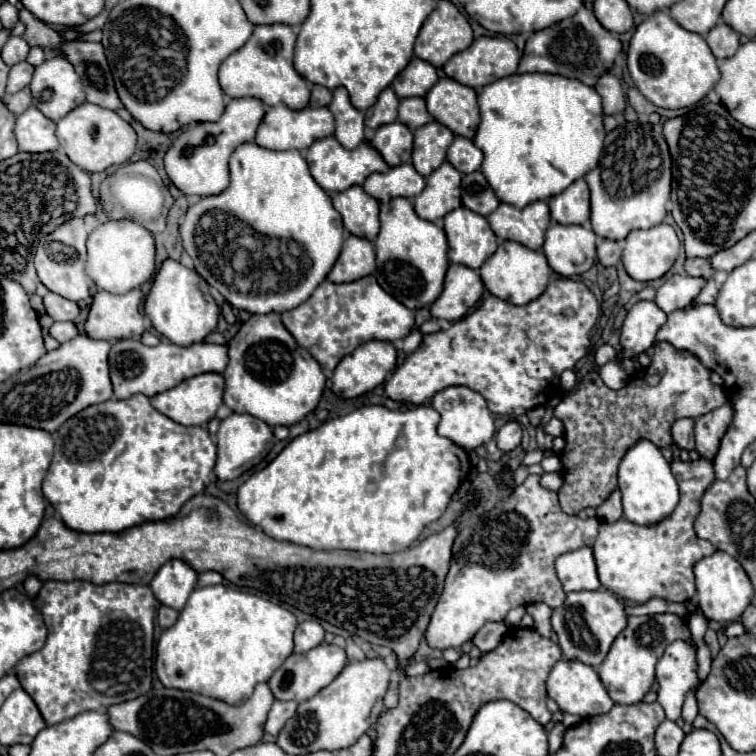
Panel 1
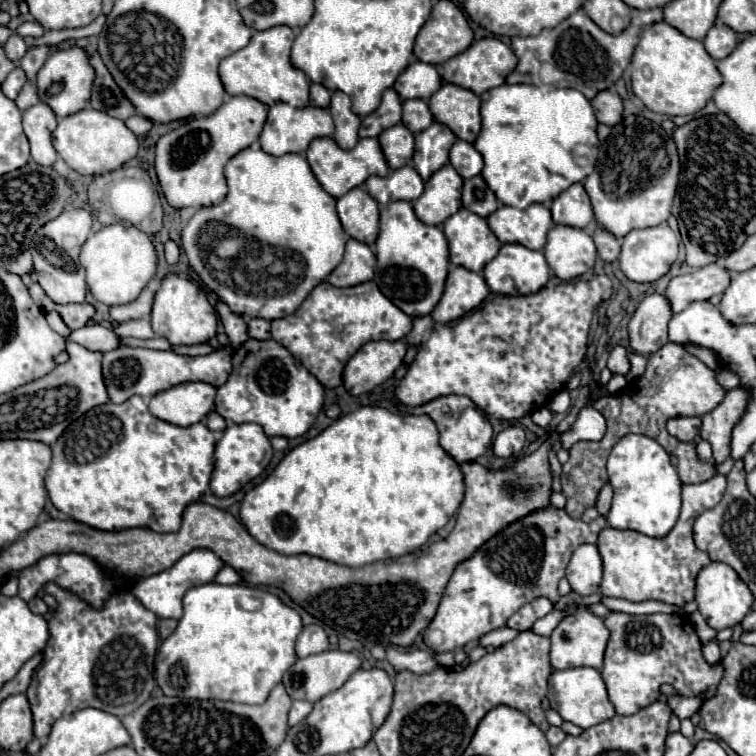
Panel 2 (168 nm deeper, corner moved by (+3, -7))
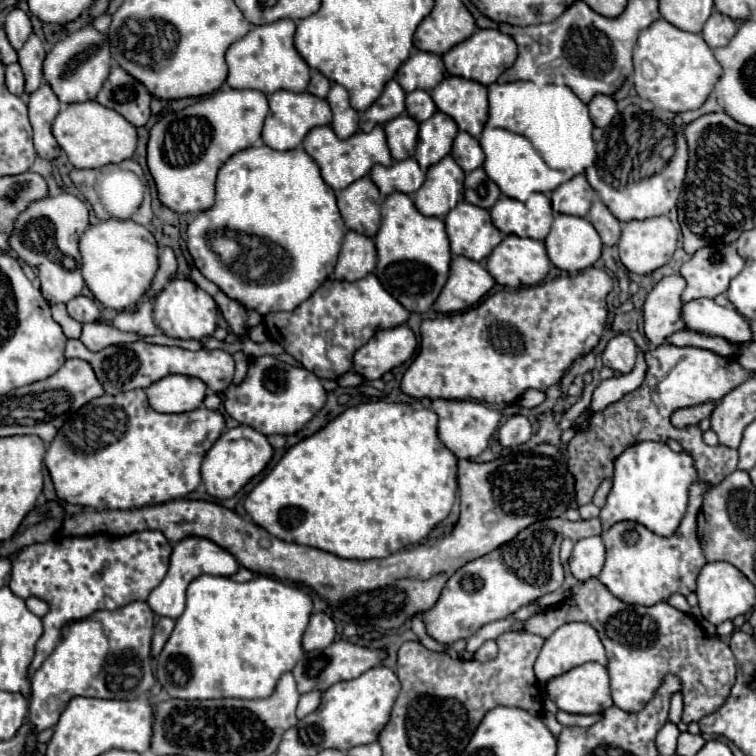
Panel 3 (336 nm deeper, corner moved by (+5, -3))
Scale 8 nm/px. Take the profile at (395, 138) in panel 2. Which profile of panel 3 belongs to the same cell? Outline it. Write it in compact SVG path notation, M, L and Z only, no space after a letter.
M403 113L403 115L387 121L383 125L383 129L387 135L391 157L395 161L413 157L415 147L417 147L417 131L419 131L419 123L413 117Z

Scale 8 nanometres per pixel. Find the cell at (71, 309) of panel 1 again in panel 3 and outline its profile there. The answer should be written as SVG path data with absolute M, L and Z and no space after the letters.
M83 295L71 299L67 303L67 311L79 323L95 323L95 321L99 321L97 303L93 299L89 299L89 297L83 297Z

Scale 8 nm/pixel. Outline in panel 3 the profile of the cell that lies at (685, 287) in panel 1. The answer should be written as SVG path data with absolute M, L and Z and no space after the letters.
M735 243L709 245L693 253L693 257L681 267L681 275L687 281L683 301L699 297L717 297L727 291L729 281L745 267L745 259L737 253Z

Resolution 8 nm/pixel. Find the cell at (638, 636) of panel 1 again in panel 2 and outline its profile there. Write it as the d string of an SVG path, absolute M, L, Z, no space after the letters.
M611 611L605 617L611 631L605 665L601 677L607 685L609 701L619 715L633 715L653 703L661 693L661 683L671 683L679 695L693 697L703 693L713 695L721 679L721 665L707 665L701 655L701 643L693 631L693 623L685 615L627 615Z

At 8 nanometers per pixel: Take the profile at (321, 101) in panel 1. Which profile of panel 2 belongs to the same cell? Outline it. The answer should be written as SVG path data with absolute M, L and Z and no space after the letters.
M311 83L311 101L309 101L311 105L327 109L329 107L329 99L331 99L331 93L325 87L321 87L319 83Z

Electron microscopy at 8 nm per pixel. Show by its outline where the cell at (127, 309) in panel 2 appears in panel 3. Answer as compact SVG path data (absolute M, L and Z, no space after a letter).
M165 247L165 249L163 249L163 255L161 255L161 259L159 259L159 271L157 271L155 279L153 279L153 285L151 285L149 293L147 293L147 297L155 297L155 295L165 287L165 283L173 277L175 271L177 271L175 253L173 253L171 247Z

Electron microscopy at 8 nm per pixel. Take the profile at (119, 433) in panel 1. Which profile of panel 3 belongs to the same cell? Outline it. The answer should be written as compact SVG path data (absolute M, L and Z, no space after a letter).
M143 389L123 391L119 395L101 395L85 403L67 423L59 429L45 453L45 465L55 483L57 497L83 507L131 509L149 503L165 503L185 497L201 483L201 461L225 431L225 417L219 411L199 407L189 413L157 413L149 407Z

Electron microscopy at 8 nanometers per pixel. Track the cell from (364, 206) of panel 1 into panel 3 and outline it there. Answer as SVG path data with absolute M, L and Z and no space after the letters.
M369 177L357 179L337 193L337 205L347 229L375 237L381 223L381 193Z

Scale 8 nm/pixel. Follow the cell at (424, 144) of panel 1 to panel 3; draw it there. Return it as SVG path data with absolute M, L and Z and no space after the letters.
M435 111L427 121L419 125L419 143L415 159L423 167L423 171L427 171L431 165L439 163L439 159L449 155L457 131L457 123L443 111Z

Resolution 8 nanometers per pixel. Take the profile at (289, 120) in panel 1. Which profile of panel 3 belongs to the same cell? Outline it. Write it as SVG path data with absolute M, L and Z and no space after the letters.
M275 91L269 95L269 107L271 113L265 119L263 127L263 141L269 147L275 147L277 151L287 151L295 149L303 143L305 135L319 125L329 125L331 123L331 109L327 99L321 99L317 95L311 95L307 91L303 93L293 93L293 91Z

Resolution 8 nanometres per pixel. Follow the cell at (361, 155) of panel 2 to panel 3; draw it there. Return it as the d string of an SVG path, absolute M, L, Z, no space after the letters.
M329 125L315 127L303 139L303 149L319 163L319 167L323 171L323 181L335 191L351 185L355 179L365 177L371 171L371 167L377 163L387 165L387 167L393 163L393 157L391 157L389 147L387 147L385 131L381 125L375 125L373 131L369 131L369 133L359 131L359 133L351 135L349 139L343 139L343 141L333 133L333 129Z

